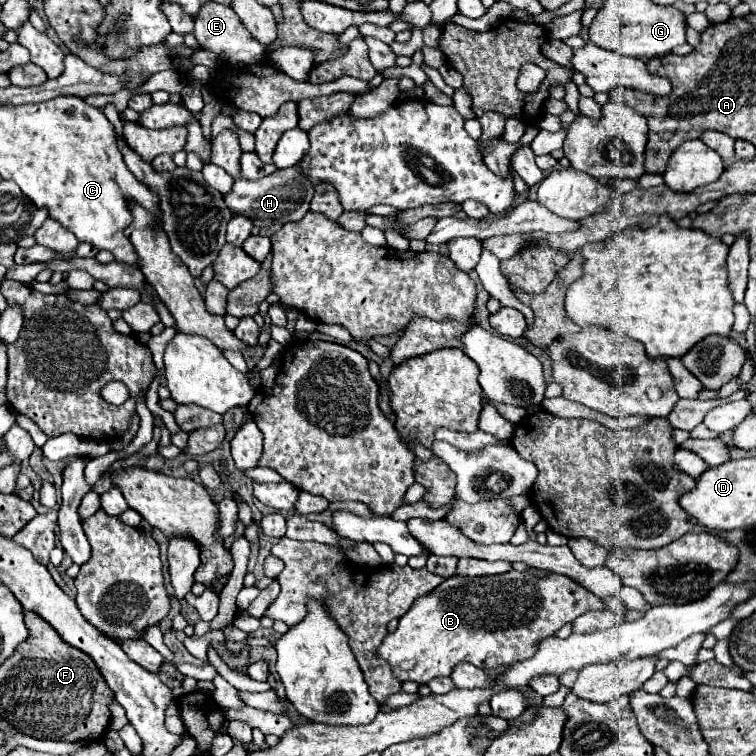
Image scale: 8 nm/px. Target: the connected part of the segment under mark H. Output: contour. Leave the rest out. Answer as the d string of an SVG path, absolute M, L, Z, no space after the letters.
M297 167L285 169L285 171L275 171L273 175L259 179L259 181L249 181L249 179L237 179L233 183L233 189L223 195L225 205L233 215L243 215L253 221L257 227L265 225L285 225L289 221L299 221L303 215L309 211L309 203L313 197L313 183L305 179Z

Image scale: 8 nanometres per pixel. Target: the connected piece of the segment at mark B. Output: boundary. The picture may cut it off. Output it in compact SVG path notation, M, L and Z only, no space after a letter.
M507 571L503 575L489 577L449 577L433 595L425 595L421 601L399 619L399 629L389 633L379 647L379 655L393 667L393 675L401 681L429 683L435 677L449 677L455 665L471 663L479 669L509 667L517 661L525 661L535 655L537 645L555 635L565 623L571 623L587 611L603 611L605 603L593 593L585 591L579 583L565 575L537 577L531 571Z

